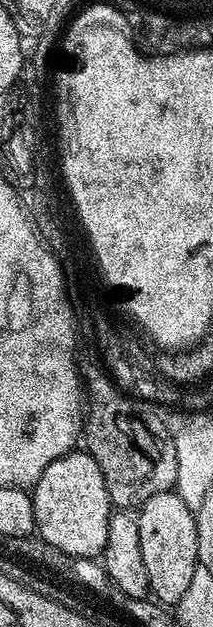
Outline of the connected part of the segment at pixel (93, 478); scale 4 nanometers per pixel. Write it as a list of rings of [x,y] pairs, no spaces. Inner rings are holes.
[[[71,451],[48,463],[44,475],[32,487],[32,496],[37,536],[71,558],[101,558],[108,543],[112,506],[104,475],[92,454]]]

